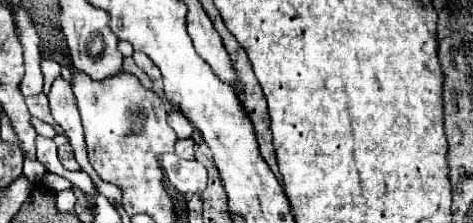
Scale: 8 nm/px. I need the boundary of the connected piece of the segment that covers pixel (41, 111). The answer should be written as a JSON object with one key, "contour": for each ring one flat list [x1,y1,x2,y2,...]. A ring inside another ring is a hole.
{"contour":[[41,95,41,97,31,97,27,103,29,103,31,113,37,115,37,119,51,123,51,125,57,129,57,133,63,133,63,129,61,129,61,127,57,125,57,121,51,117,51,113,49,113,49,103,47,103,47,101,49,101,49,99,47,99,45,95]]}

